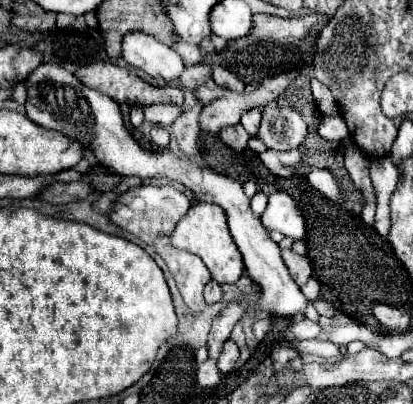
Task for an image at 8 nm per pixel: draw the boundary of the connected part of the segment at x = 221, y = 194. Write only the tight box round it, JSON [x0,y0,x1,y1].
[25,63,307,317]

